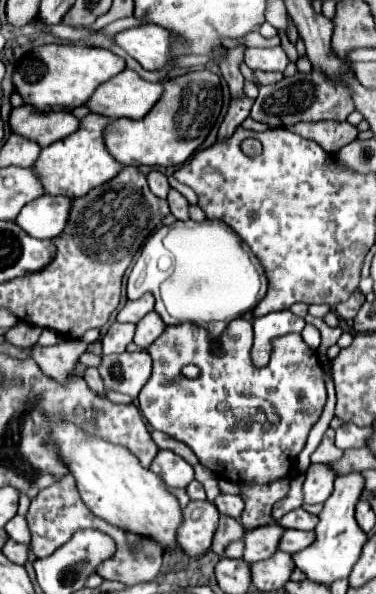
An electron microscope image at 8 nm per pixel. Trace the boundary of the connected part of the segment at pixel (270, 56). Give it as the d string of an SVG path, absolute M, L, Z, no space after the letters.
M250 47L244 53L244 63L254 71L284 71L288 65L288 57L282 47Z

